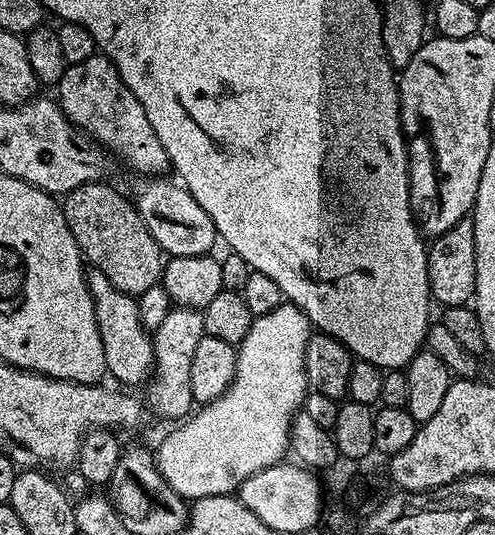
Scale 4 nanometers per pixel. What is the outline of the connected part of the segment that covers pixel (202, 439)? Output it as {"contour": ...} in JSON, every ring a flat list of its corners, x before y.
{"contour":[[285,302,281,306,277,306,277,310,269,310,269,314,261,314,252,319,251,325,249,326,249,334,245,334,245,338,237,345,235,373,233,374,233,382,229,386,229,390,225,390,225,394,221,394,221,398,217,398,211,404,202,405,198,409,199,413,196,411,194,414,188,415,182,423,172,427,175,429,160,442,159,449,154,449,155,465,159,468,159,473,165,478,165,482,177,495,183,497,188,502,194,502,201,498,209,498,210,496,232,495,238,489,239,485,245,482,245,478,249,478,269,466,280,463,288,455,291,420,295,416,295,413,302,409,303,402,307,399,307,393,309,391,307,379,305,378,305,358,303,357,303,351,312,334,313,329,307,315,297,305,290,302]]}

